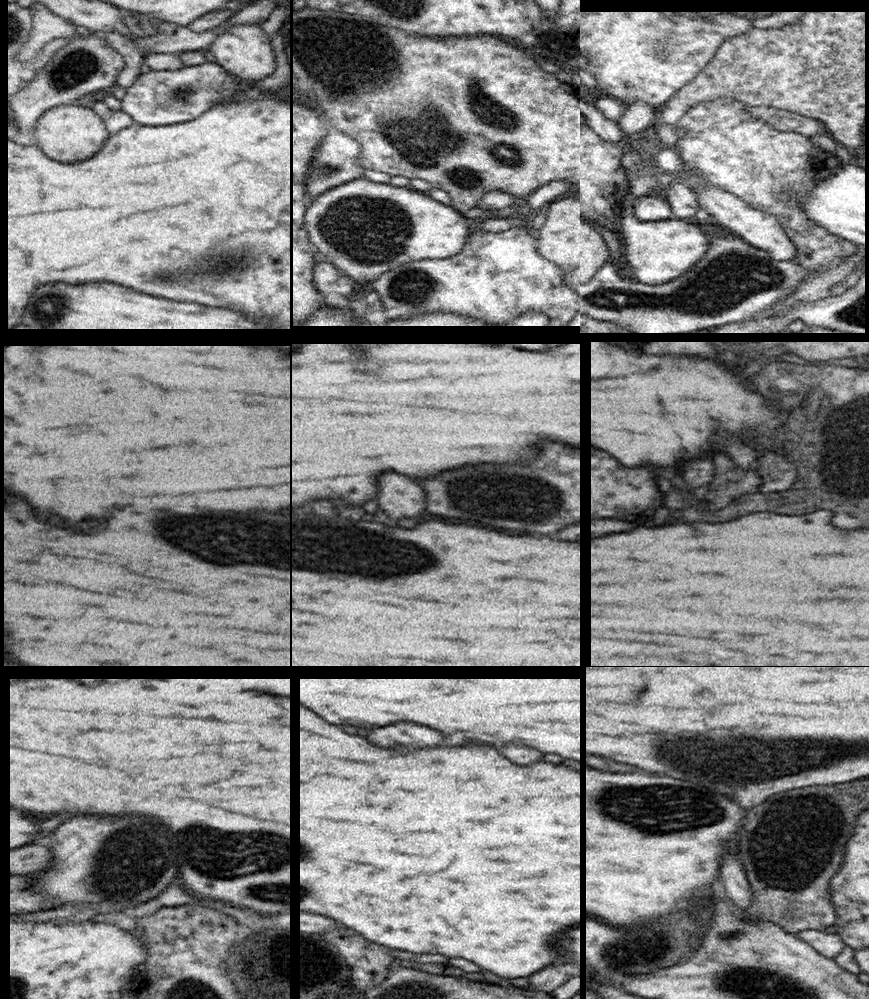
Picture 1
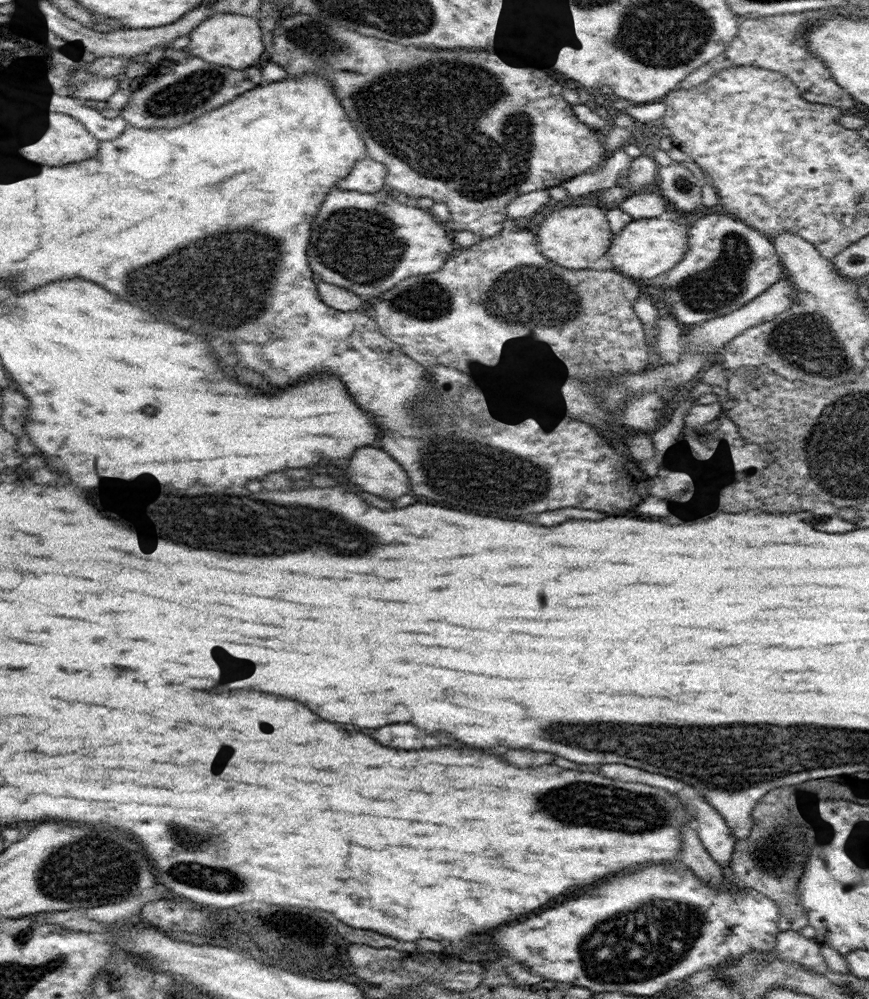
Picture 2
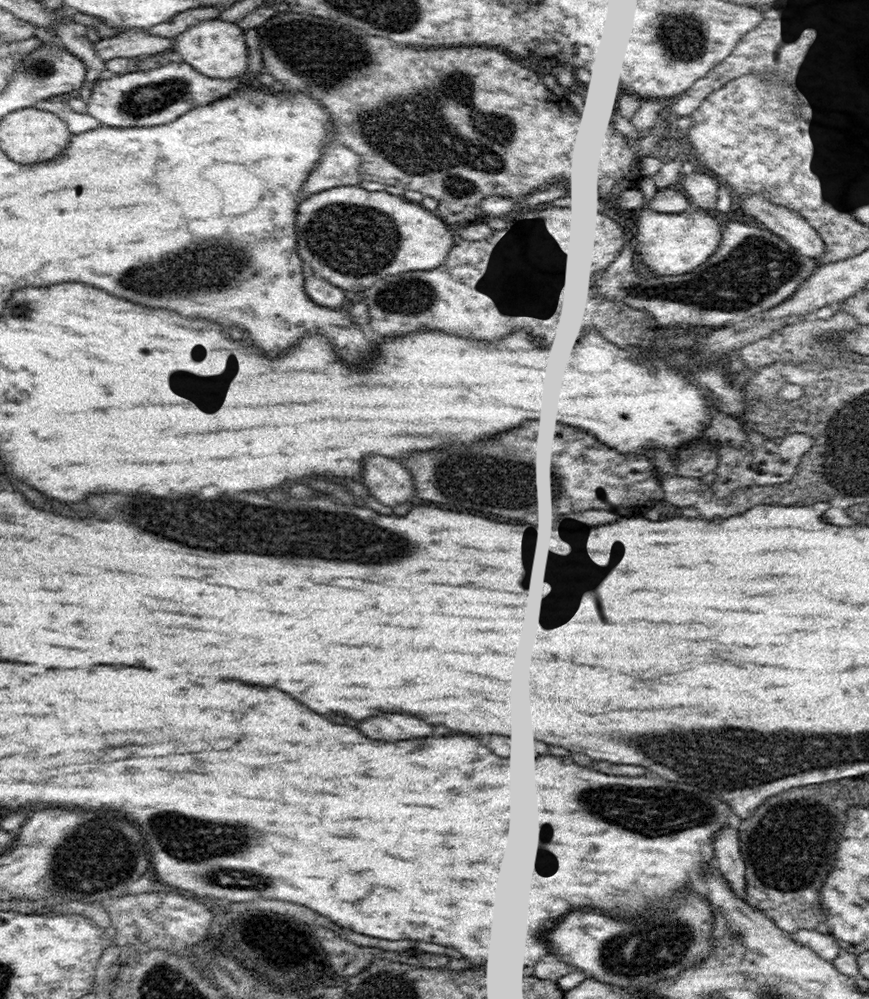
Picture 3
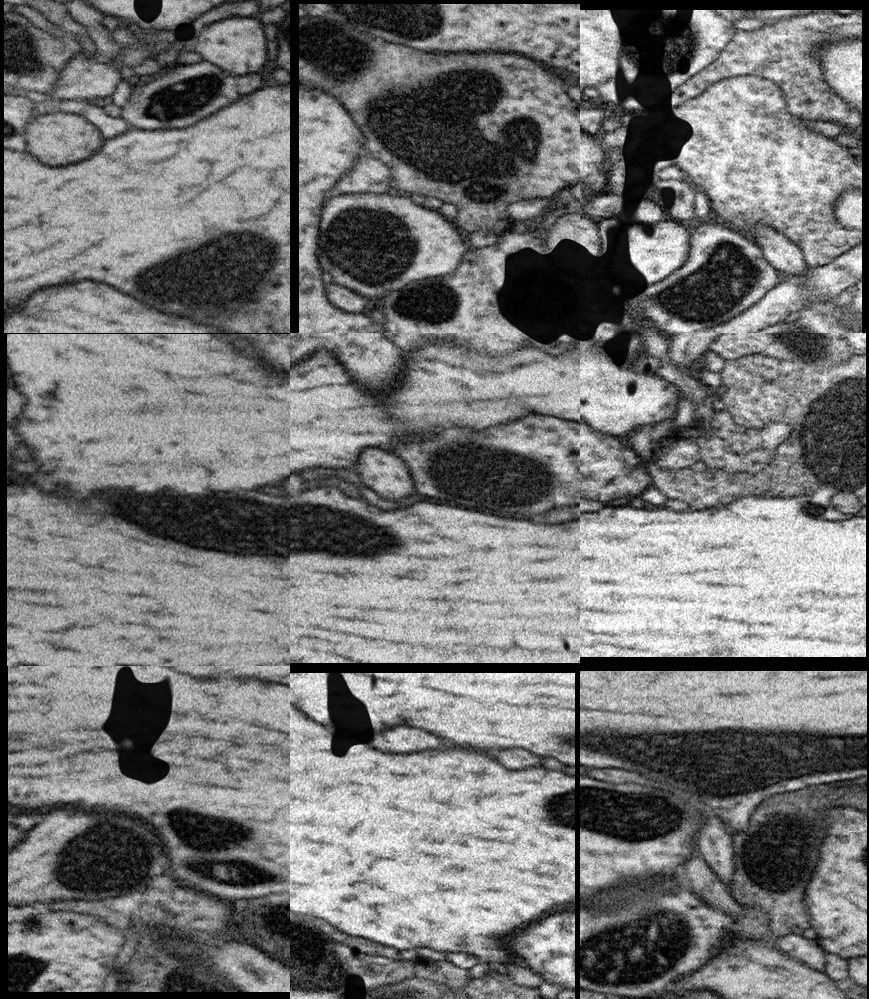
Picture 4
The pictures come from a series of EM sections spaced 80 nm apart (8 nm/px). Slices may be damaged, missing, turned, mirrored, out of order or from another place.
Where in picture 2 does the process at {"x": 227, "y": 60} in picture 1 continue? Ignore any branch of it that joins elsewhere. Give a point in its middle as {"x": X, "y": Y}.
{"x": 233, "y": 40}

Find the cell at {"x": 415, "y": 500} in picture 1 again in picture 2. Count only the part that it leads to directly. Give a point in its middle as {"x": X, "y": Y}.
{"x": 376, "y": 472}

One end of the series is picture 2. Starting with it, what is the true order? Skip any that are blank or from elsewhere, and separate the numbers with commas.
2, 4, 3, 1

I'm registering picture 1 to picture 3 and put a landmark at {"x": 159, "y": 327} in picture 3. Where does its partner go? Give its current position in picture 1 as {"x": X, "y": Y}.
{"x": 181, "y": 323}

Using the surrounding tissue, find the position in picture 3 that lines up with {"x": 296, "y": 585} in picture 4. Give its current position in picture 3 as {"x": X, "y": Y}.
{"x": 293, "y": 588}

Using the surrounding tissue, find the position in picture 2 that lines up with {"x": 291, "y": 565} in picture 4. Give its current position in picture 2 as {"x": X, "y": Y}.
{"x": 291, "y": 568}

